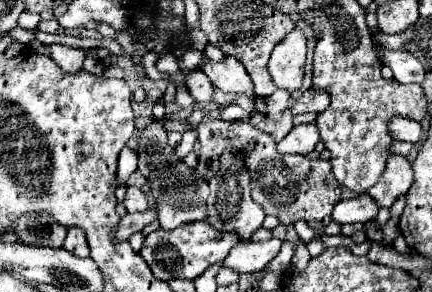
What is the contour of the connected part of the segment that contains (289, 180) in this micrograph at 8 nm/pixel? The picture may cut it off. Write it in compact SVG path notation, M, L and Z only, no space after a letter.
M202 118L198 124L198 140L202 144L202 154L196 166L200 178L210 180L218 172L220 156L224 150L232 148L232 152L246 152L246 168L252 176L252 198L262 206L266 214L280 216L286 214L286 220L316 220L320 224L328 224L332 218L334 206L340 202L340 184L332 178L332 166L328 160L312 160L296 154L280 154L276 150L276 142L270 134L254 128L248 122L224 122L220 118Z

